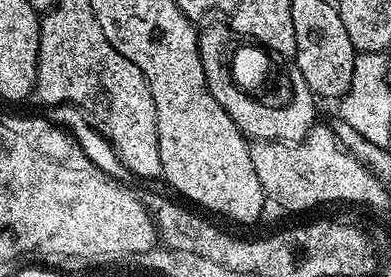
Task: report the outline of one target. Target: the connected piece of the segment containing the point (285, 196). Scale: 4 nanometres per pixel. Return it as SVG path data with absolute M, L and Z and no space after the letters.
M314 124L307 136L297 144L277 141L251 141L250 155L256 168L256 176L262 185L262 193L271 203L283 206L286 210L310 210L325 202L359 202L368 208L370 198L374 198L374 176L369 167L347 152L338 142L337 136L329 125Z

